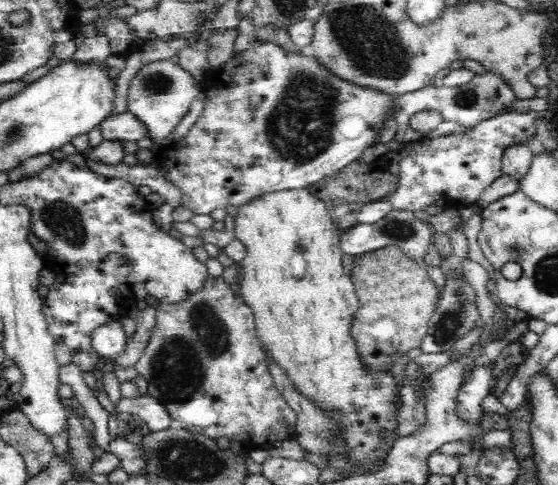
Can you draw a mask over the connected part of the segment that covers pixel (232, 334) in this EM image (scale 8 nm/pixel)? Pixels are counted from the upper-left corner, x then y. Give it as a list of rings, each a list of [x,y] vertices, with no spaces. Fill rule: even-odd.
[[[222,276],[209,277],[186,300],[159,304],[152,336],[134,367],[146,384],[147,394],[164,404],[172,417],[170,428],[186,429],[215,440],[226,437],[247,452],[295,438],[297,413],[275,387],[265,359],[267,355],[257,342],[254,328],[252,308],[234,293]]]

